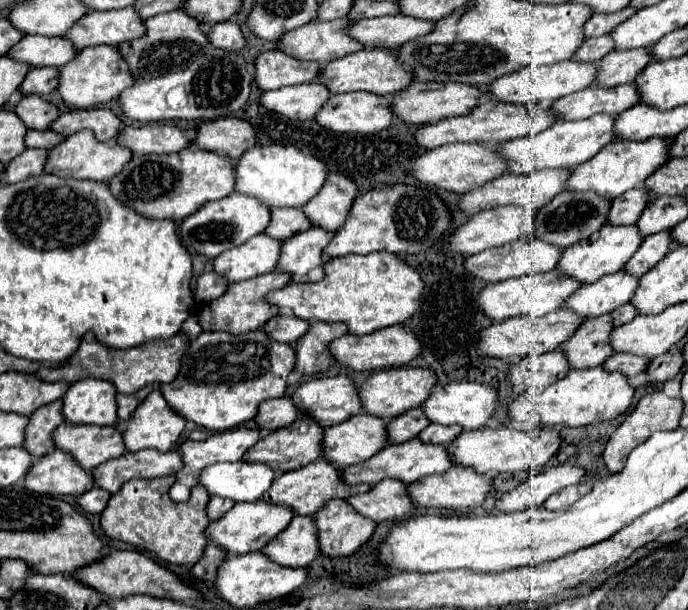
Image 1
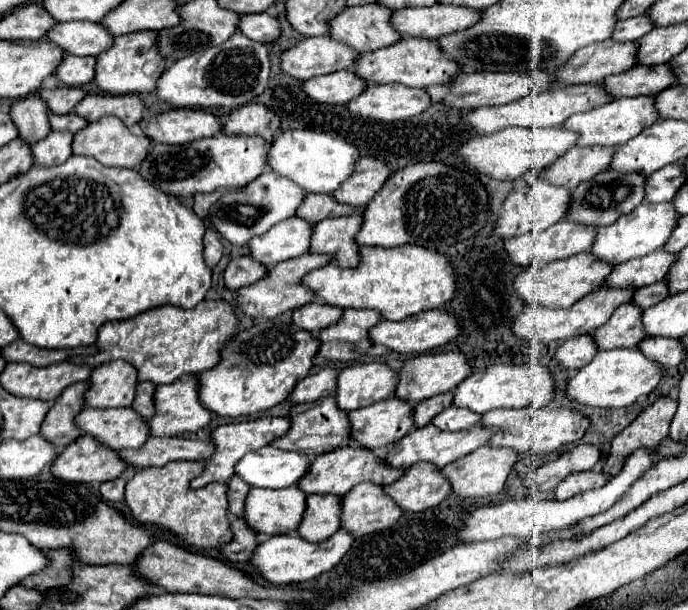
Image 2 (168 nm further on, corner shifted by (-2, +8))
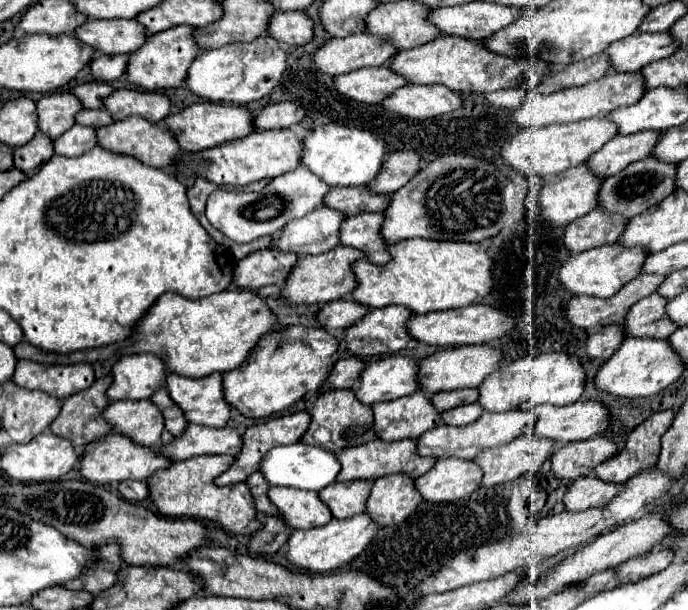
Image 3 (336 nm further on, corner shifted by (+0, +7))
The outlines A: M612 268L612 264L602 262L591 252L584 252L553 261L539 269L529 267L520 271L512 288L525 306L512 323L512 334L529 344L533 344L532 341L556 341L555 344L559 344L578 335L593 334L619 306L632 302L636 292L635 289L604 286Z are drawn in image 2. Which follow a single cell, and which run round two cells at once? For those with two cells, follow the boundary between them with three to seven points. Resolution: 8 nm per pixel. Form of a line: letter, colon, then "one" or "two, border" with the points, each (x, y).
A: two, border (603, 286), (601, 285), (589, 294), (584, 295), (568, 307), (525, 305)

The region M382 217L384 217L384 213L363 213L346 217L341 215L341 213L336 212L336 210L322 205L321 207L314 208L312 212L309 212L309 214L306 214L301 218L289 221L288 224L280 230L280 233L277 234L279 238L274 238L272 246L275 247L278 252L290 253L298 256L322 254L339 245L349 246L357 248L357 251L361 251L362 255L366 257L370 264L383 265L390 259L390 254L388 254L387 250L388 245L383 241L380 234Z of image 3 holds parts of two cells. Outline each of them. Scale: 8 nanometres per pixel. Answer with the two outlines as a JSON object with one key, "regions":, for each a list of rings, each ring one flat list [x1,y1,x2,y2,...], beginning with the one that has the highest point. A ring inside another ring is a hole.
{"regions":[[[322,205,321,207,314,208,312,212,296,218,288,222,286,226,280,230,277,235,279,238,274,238,273,247,276,251,283,253,290,253,294,255,317,255,328,252,332,248,336,248,340,245,339,242,339,228,342,224,343,219,346,216,336,212,328,206]],[[363,213,344,218,339,228,340,245,357,248,370,264,387,263,390,254,380,234,382,217,384,213]]]}

